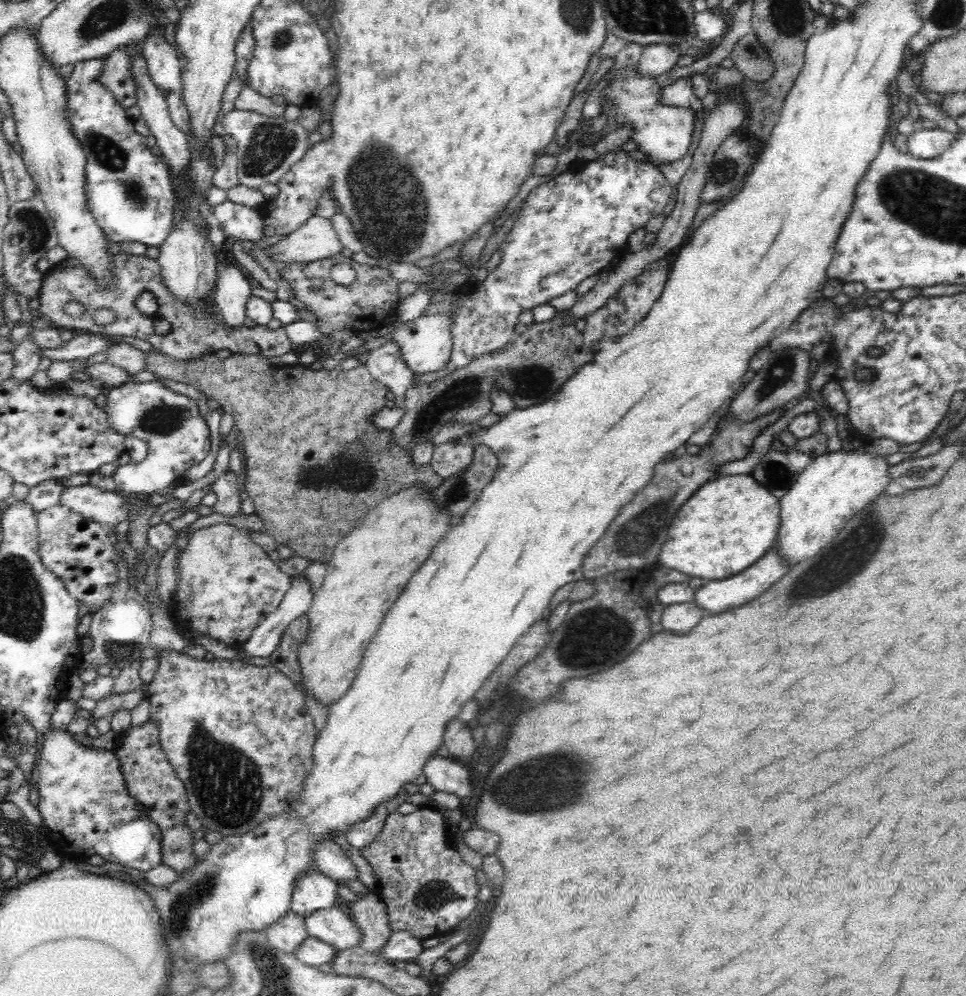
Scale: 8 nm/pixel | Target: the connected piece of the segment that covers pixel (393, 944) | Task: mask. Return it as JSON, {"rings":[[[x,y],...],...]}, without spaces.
{"rings":[[[391,932],[388,941],[377,956],[390,964],[398,961],[411,962],[422,952],[422,949],[422,942],[414,936],[409,936],[408,932]]]}

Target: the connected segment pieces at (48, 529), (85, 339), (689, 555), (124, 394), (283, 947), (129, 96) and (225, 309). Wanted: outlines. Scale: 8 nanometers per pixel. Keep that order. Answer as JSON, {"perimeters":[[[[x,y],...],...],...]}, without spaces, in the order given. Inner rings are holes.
{"perimeters":[[[[61,504],[50,506],[36,514],[40,561],[66,587],[68,595],[78,604],[87,604],[88,612],[100,610],[116,590],[120,557],[108,536],[108,527]]],[[[83,334],[80,336],[73,336],[64,344],[60,344],[58,348],[42,348],[40,350],[40,360],[44,357],[48,358],[51,362],[58,360],[86,360],[102,352],[114,343],[110,335],[103,334]]],[[[746,473],[716,478],[700,486],[700,490],[696,490],[696,494],[692,494],[692,498],[688,498],[688,502],[680,506],[680,512],[670,522],[668,540],[662,546],[658,562],[688,576],[700,578],[700,582],[727,579],[740,574],[746,566],[754,564],[766,554],[766,550],[776,542],[780,524],[779,498],[762,488],[752,475]]],[[[132,382],[112,387],[106,394],[106,406],[102,408],[107,415],[107,421],[113,430],[123,436],[135,436],[146,444],[146,457],[136,465],[121,465],[117,467],[111,475],[116,483],[117,489],[127,492],[127,494],[147,494],[168,488],[171,483],[182,483],[184,475],[192,466],[198,465],[211,450],[210,430],[206,420],[200,416],[199,407],[196,400],[187,398],[182,394],[164,387],[160,382]]],[[[290,909],[276,922],[266,926],[264,933],[270,945],[288,954],[294,953],[294,950],[300,947],[299,943],[309,936],[302,917]]],[[[124,46],[118,47],[118,50],[114,50],[105,60],[106,66],[99,79],[114,98],[128,109],[136,102],[136,85],[130,75],[129,52]]],[[[227,264],[217,276],[212,302],[218,317],[230,329],[241,327],[246,320],[244,304],[250,298],[250,281],[239,264]]]]}

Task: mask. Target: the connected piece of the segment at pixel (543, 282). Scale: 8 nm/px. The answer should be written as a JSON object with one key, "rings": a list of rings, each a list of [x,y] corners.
{"rings":[[[625,150],[608,151],[600,158],[590,161],[582,170],[566,170],[535,187],[524,200],[512,230],[501,244],[500,263],[488,273],[480,286],[481,296],[470,296],[465,284],[458,288],[457,294],[465,299],[453,316],[453,345],[448,364],[436,372],[415,374],[412,376],[412,385],[443,379],[468,366],[475,358],[503,348],[513,340],[514,326],[522,311],[547,303],[551,298],[558,298],[568,290],[574,291],[584,278],[599,273],[619,258],[627,248],[628,236],[638,228],[645,228],[652,217],[664,213],[672,196],[670,187],[670,183],[655,165],[632,159]]]}

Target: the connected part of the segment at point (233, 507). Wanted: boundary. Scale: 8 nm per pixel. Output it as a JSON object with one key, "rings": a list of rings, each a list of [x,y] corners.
{"rings":[[[230,468],[216,478],[212,485],[216,493],[217,502],[214,504],[213,512],[226,514],[226,516],[242,516],[240,504],[244,497],[238,489],[238,475]]]}

